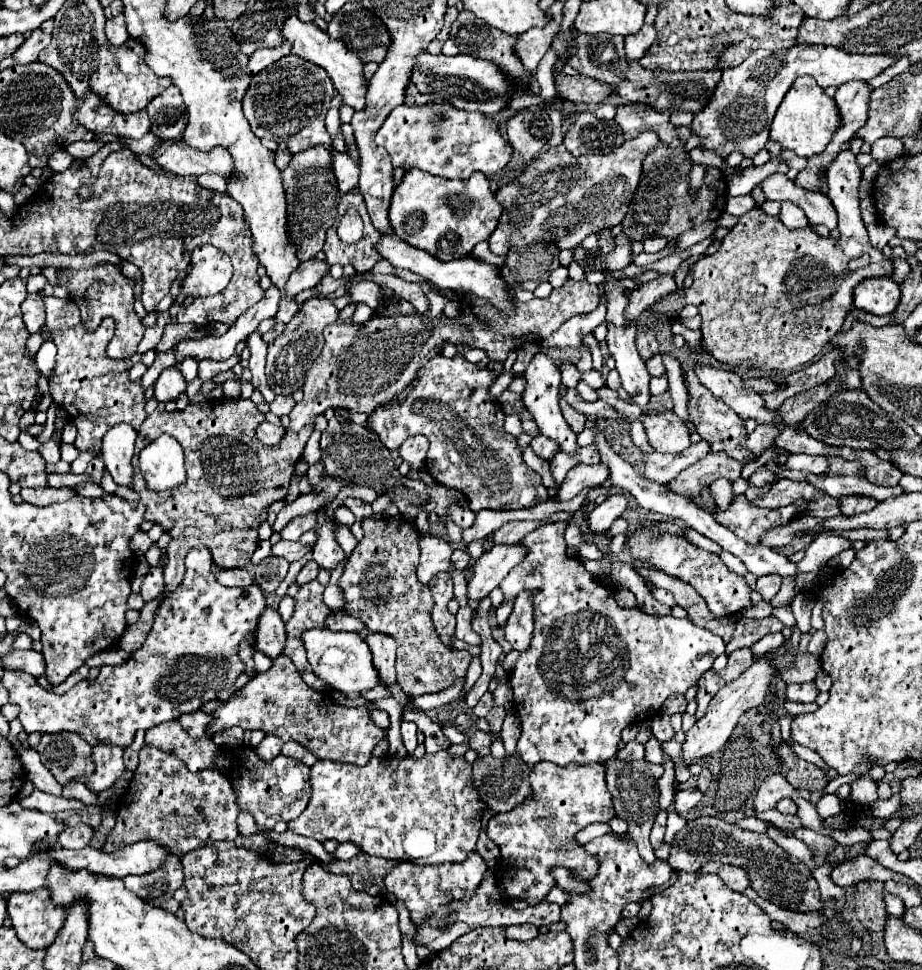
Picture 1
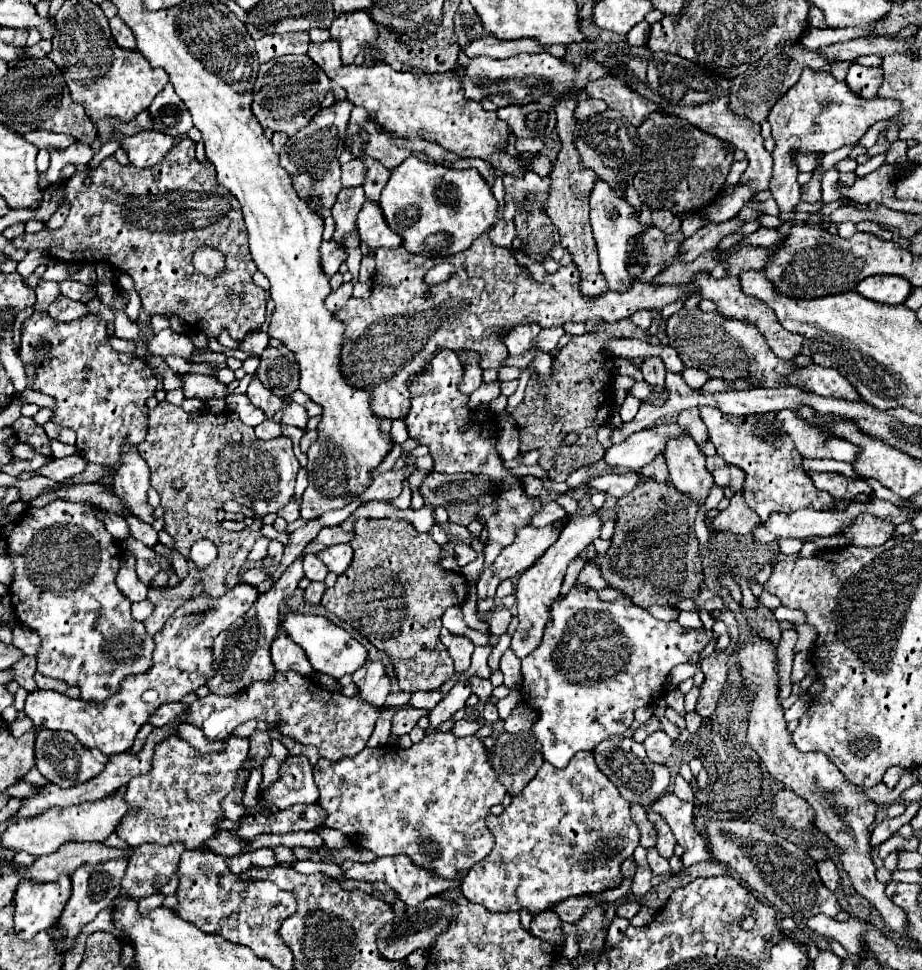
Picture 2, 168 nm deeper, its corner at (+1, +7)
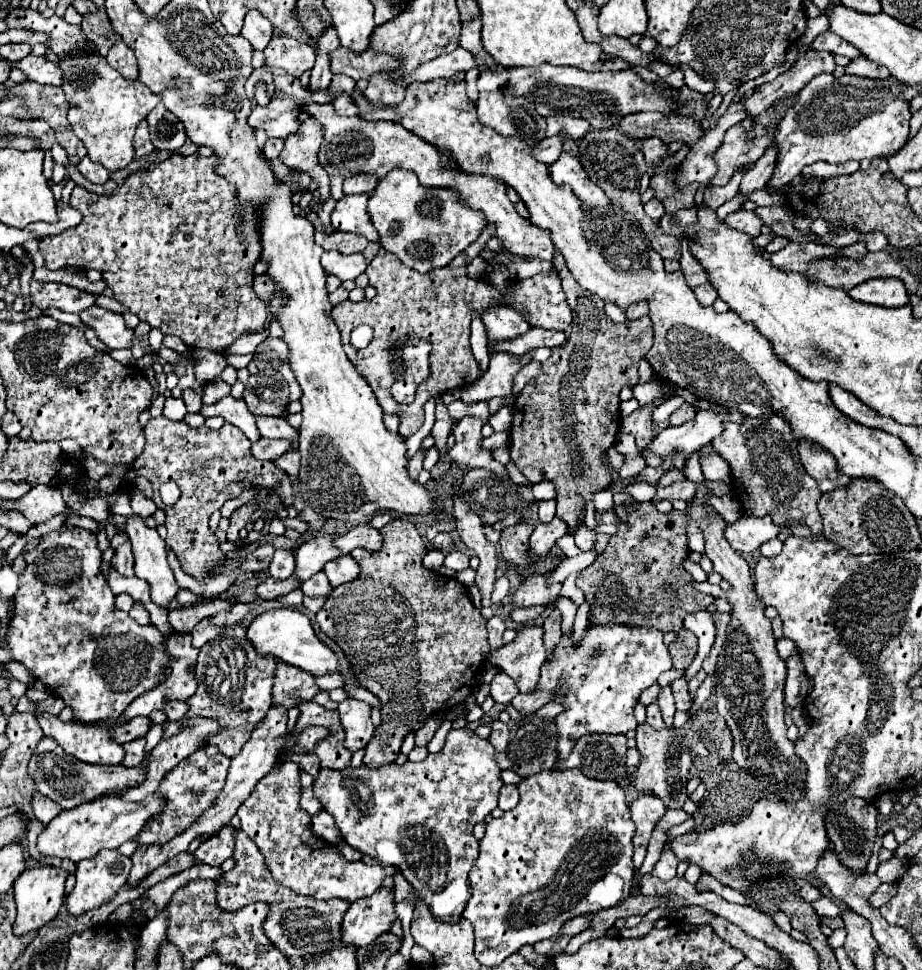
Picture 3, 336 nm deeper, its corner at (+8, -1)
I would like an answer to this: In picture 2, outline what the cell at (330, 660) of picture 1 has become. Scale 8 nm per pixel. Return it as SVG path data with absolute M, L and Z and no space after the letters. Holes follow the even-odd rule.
M286 614L286 618L282 620L284 630L288 630L290 638L306 652L312 668L316 672L328 674L336 680L340 680L346 674L354 674L358 668L364 666L368 652L364 648L364 644L360 644L356 638L352 638L342 626L334 624L332 620L324 618L324 616L316 616L316 614Z

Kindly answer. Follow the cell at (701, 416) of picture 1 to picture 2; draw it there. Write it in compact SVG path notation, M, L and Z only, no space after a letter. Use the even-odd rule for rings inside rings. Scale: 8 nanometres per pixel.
M700 406L700 416L708 428L708 436L716 446L716 452L728 462L746 472L746 484L742 488L742 496L760 520L766 520L774 512L792 514L800 508L812 510L830 510L834 506L834 498L818 490L812 478L802 468L802 456L796 452L788 434L784 434L776 424L774 416L746 416L736 418L728 416L714 406Z

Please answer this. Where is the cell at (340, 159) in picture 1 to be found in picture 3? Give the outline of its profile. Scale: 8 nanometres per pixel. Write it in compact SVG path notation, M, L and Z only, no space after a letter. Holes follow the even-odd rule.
M355 174L355 176L351 176L351 178L345 180L343 192L345 194L363 194L363 192L371 194L375 190L377 182L379 182L377 176L371 176L371 174ZM373 178L375 178L375 182L373 182Z

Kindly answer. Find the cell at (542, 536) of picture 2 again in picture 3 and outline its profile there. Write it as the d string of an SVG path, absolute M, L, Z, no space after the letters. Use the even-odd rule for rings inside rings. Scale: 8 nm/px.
M555 516L551 522L547 522L547 524L539 522L539 524L535 526L533 536L531 536L531 550L533 550L533 554L535 554L537 558L547 556L549 550L555 546L555 542L557 542L561 536L565 536L567 532L569 532L569 526L567 526L561 518L557 518L557 516Z

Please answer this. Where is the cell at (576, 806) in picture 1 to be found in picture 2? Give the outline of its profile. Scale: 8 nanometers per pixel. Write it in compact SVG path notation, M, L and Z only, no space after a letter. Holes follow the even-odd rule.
M578 752L562 770L544 762L538 774L512 798L512 804L500 816L490 814L486 818L486 826L494 834L496 846L488 858L470 870L460 890L466 900L482 904L490 912L526 908L530 914L540 914L568 896L614 888L620 882L620 864L632 856L640 838L630 818L630 804L620 796L616 786L600 774L590 752Z

